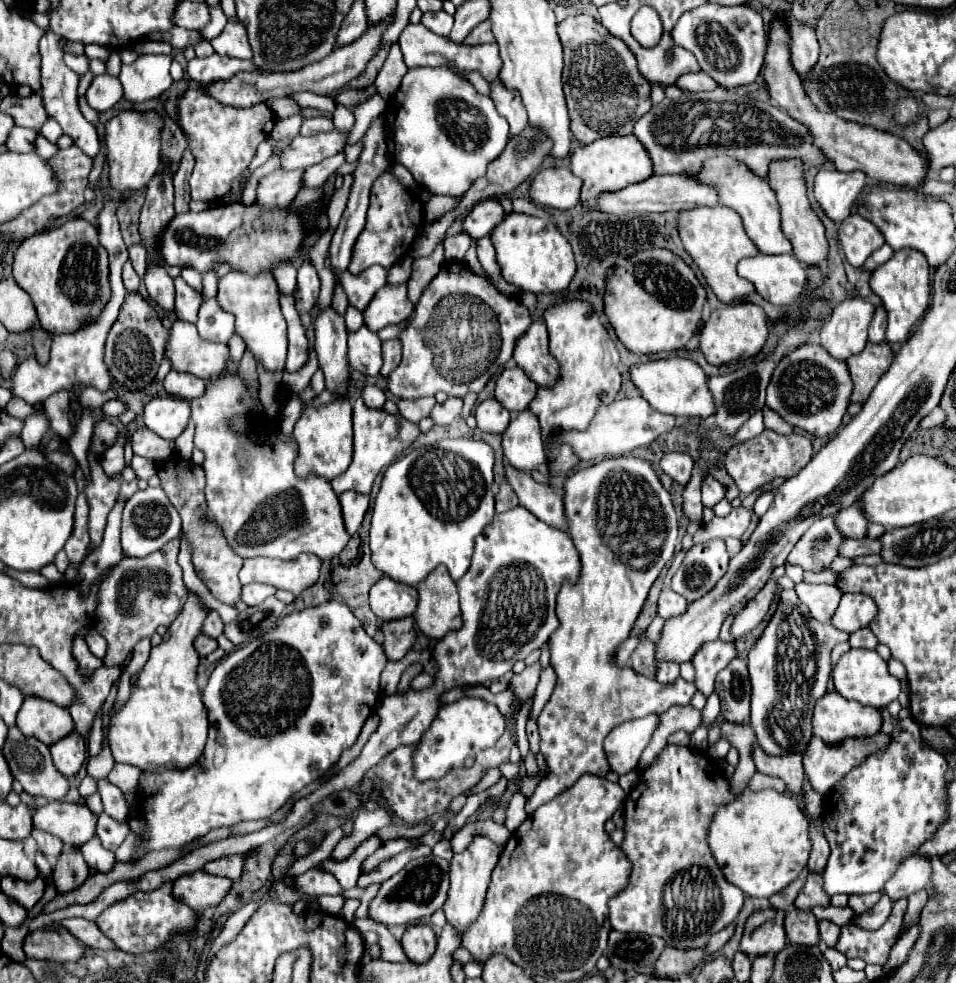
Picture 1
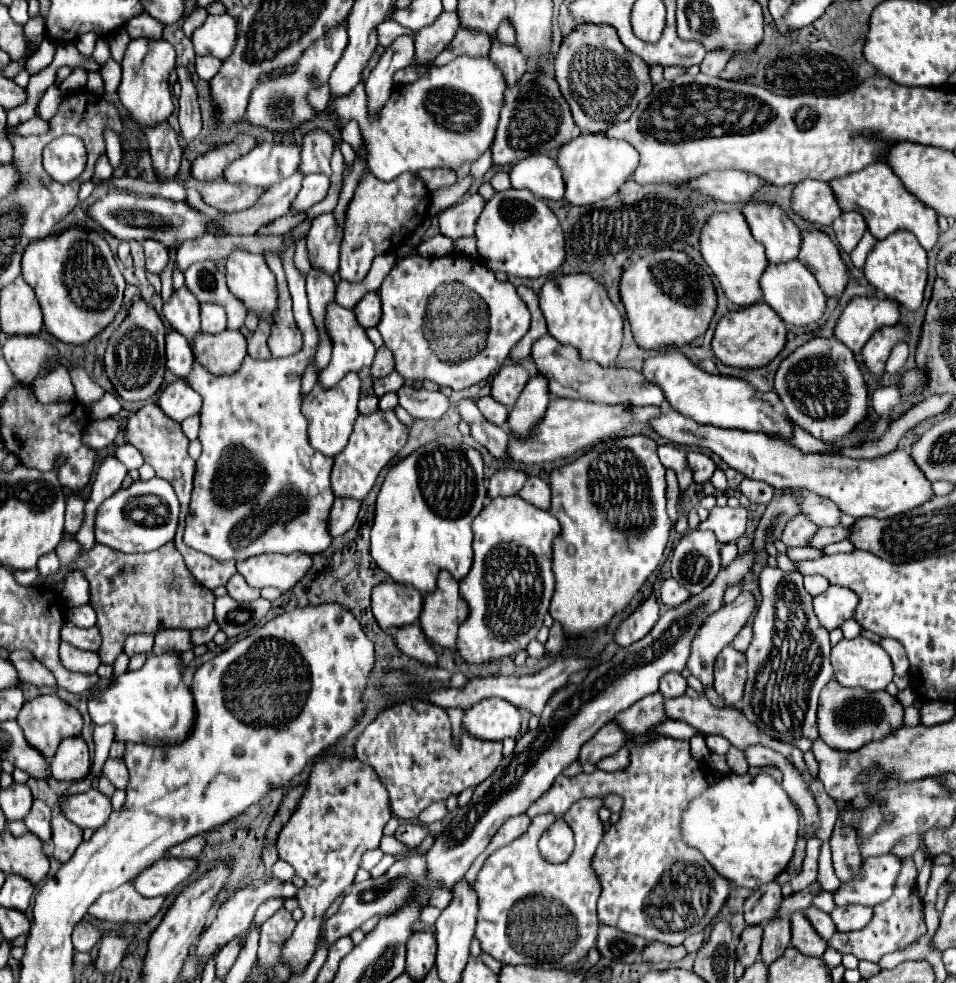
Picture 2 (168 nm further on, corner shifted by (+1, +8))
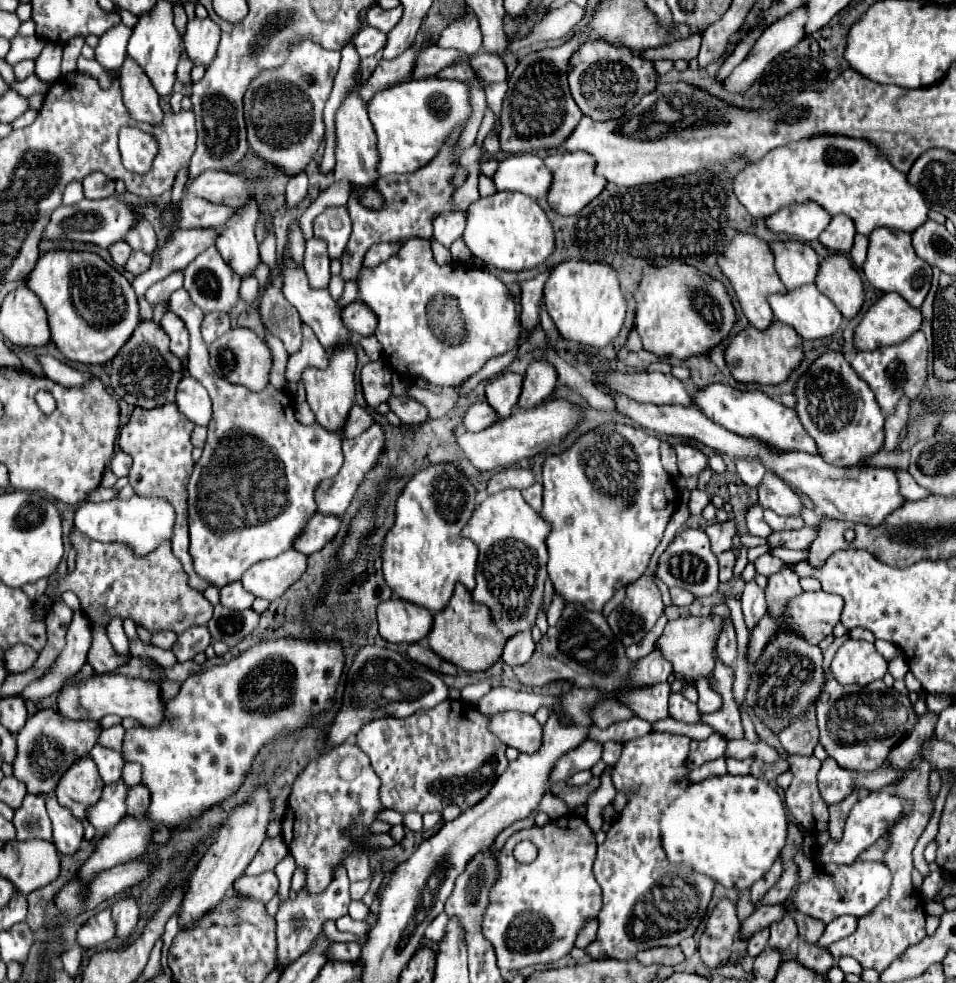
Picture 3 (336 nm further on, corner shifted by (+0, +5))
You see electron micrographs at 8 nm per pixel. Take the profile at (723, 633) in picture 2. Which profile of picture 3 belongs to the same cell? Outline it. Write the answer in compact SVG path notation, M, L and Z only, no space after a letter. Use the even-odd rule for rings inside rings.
M718 615L668 621L662 637L656 641L656 647L672 663L674 673L682 675L686 681L696 681L698 677L710 677L710 673L714 671L714 649L718 643L718 635L722 633L722 625L724 619Z

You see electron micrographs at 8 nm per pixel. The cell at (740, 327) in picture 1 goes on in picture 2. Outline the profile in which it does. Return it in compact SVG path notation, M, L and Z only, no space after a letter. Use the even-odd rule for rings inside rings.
M757 302L745 310L729 312L717 324L713 338L713 352L725 364L733 368L761 368L775 360L775 356L787 344L787 324L765 302Z

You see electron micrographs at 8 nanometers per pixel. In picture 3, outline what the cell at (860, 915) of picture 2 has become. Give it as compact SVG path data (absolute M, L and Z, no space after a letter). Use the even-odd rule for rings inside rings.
M850 915L838 917L838 919L834 919L832 923L826 925L826 931L824 931L824 935L820 937L818 945L820 945L820 947L828 947L830 943L834 943L834 941L838 941L838 939L854 933L856 927L858 927L858 917L850 917Z

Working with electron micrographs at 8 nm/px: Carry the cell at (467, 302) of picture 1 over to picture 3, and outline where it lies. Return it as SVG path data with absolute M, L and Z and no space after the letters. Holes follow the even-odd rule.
M408 239L386 263L380 263L374 269L362 267L356 283L360 285L358 299L370 305L378 315L374 335L382 343L384 357L394 371L410 375L410 379L422 377L432 385L452 389L478 373L488 359L500 357L518 347L522 323L516 311L516 297L510 289L484 267L458 263L438 265L432 259L430 241L426 239Z

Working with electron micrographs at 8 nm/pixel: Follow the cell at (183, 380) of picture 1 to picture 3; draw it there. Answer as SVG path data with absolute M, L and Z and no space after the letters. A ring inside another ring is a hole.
M166 311L166 315L162 317L160 325L168 333L168 337L170 337L170 351L180 361L184 361L188 357L188 331L186 331L186 325L182 323L180 317L176 317L170 311Z

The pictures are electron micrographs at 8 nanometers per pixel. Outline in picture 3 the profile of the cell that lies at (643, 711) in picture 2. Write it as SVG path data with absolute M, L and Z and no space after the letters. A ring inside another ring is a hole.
M604 701L594 707L594 715L592 715L594 725L600 729L606 729L618 721L626 721L632 717L634 717L634 713L630 711L630 707L626 707L620 701Z

